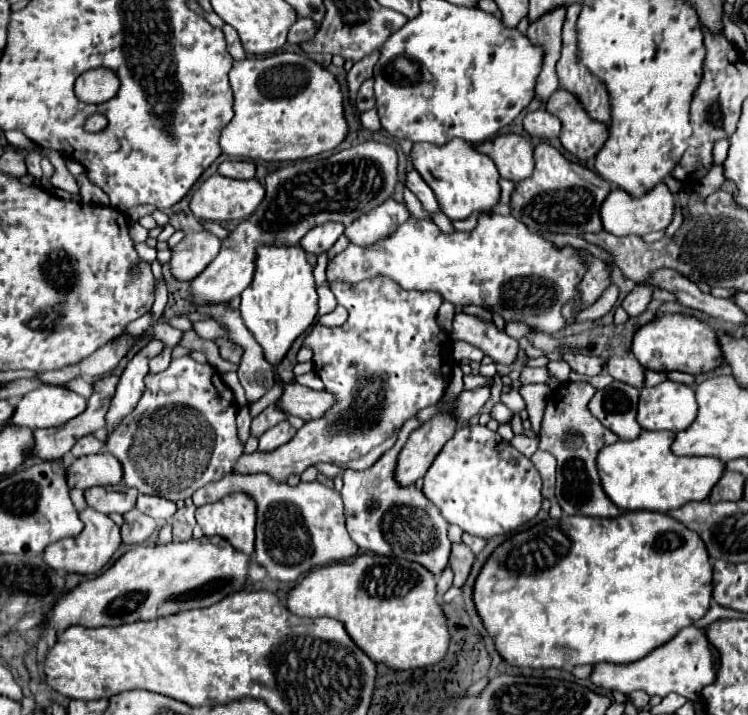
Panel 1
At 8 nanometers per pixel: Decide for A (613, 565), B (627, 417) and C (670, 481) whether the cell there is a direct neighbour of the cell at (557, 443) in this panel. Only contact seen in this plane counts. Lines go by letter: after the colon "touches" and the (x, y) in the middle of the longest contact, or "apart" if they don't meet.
A: touches (592, 516)
B: touches (598, 420)
C: touches (600, 477)

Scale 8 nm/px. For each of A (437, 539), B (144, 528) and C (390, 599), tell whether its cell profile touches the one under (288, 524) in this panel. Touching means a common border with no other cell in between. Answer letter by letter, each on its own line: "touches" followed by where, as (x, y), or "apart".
A: touches (345, 521)
B: apart
C: touches (323, 565)

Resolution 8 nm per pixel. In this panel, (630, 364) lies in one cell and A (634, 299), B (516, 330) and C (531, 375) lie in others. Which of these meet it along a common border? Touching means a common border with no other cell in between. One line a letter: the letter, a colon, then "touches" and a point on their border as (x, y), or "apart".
A: apart
B: apart
C: apart

